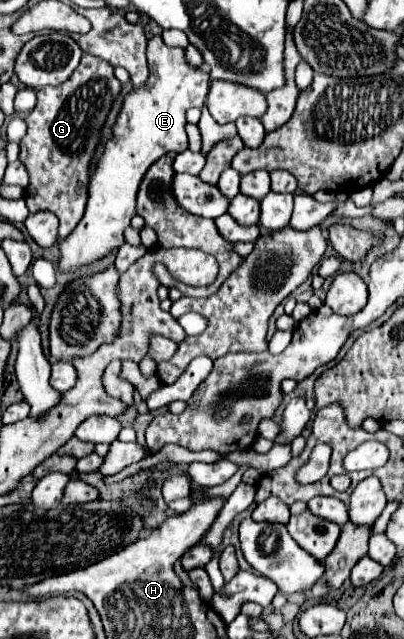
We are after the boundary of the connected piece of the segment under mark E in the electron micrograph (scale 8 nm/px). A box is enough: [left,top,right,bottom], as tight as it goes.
[59,35,209,271]

